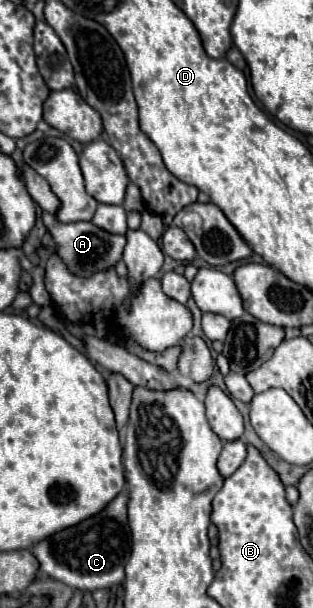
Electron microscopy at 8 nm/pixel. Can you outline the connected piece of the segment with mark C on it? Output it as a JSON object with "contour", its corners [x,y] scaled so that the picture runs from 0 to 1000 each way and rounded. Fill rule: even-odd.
{"contour":[[[383,811],[332,840],[249,860],[243,867],[204,870],[141,890],[128,890],[102,910],[128,923],[128,939],[179,956],[224,962],[256,972],[307,972],[371,965],[396,956],[396,929],[415,913],[415,870],[403,854],[403,811]]]}

